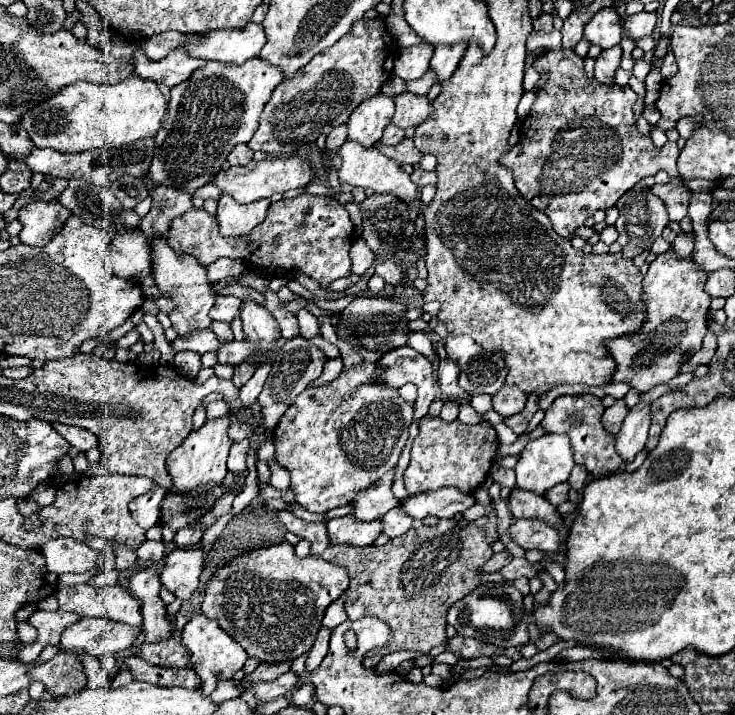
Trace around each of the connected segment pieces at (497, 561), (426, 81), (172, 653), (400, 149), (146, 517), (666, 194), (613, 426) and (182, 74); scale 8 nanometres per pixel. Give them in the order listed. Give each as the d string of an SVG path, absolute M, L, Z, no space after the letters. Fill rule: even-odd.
M503 550L503 552L497 552L497 554L493 554L491 558L489 558L489 562L483 566L483 572L497 572L501 566L505 566L505 564L509 564L511 562L511 552L509 550Z
M429 70L427 72L427 76L423 76L423 78L419 78L419 80L415 80L415 82L405 82L407 84L407 90L409 92L413 92L413 94L427 94L429 92L429 88L435 84L435 74Z
M171 636L171 640L163 640L163 642L143 642L137 644L135 650L139 656L143 656L147 662L155 664L155 666L171 666L171 668L185 668L189 662L187 656L187 648L175 640L179 636Z
M403 138L403 142L399 142L399 144L395 144L395 146L385 146L385 144L381 144L381 142L377 142L375 146L379 148L381 154L397 160L399 164L413 164L413 166L415 166L415 164L419 164L421 158L423 158L423 152L415 148L415 144L413 144L411 138Z
M155 482L155 490L149 490L147 494L141 494L139 498L131 500L131 504L129 504L131 516L143 530L147 530L159 522L159 504L165 498L165 494L167 492L159 490L159 484Z
M679 176L671 178L667 184L655 184L653 192L667 202L669 220L681 222L681 218L687 216L687 206L689 206L691 192L689 192L687 186L681 186L681 178Z
M615 400L615 404L605 408L605 412L603 412L603 426L611 434L617 434L619 426L623 424L623 418L627 416L627 412L629 412L629 408L625 406L625 402L623 400Z
M137 48L133 52L133 60L135 60L135 74L147 80L155 80L165 84L167 88L173 88L177 84L181 84L183 80L187 80L193 70L199 70L207 64L207 60L201 58L193 58L187 54L185 48L177 48L173 50L167 58L163 58L161 62L151 62L141 48Z

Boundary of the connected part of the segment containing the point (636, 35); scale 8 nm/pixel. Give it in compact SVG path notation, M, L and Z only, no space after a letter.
M639 12L635 16L627 16L623 22L621 22L621 28L625 32L629 32L629 38L631 40L639 40L643 36L649 36L655 28L655 22L657 22L657 14L655 12Z

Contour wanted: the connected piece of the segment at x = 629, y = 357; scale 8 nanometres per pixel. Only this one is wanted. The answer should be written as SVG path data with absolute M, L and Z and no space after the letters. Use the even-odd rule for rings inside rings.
M673 252L659 254L655 262L649 264L643 278L643 326L635 334L607 342L607 350L617 364L611 376L613 382L625 382L639 392L647 392L681 374L683 360L701 348L701 340L707 334L711 296L703 290L705 280L707 274L699 270L691 258L679 260Z

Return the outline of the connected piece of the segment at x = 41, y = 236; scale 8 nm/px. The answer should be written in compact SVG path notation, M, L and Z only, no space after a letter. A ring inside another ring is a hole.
M31 202L19 210L17 220L23 224L19 238L29 246L45 246L57 234L71 212L59 202Z

